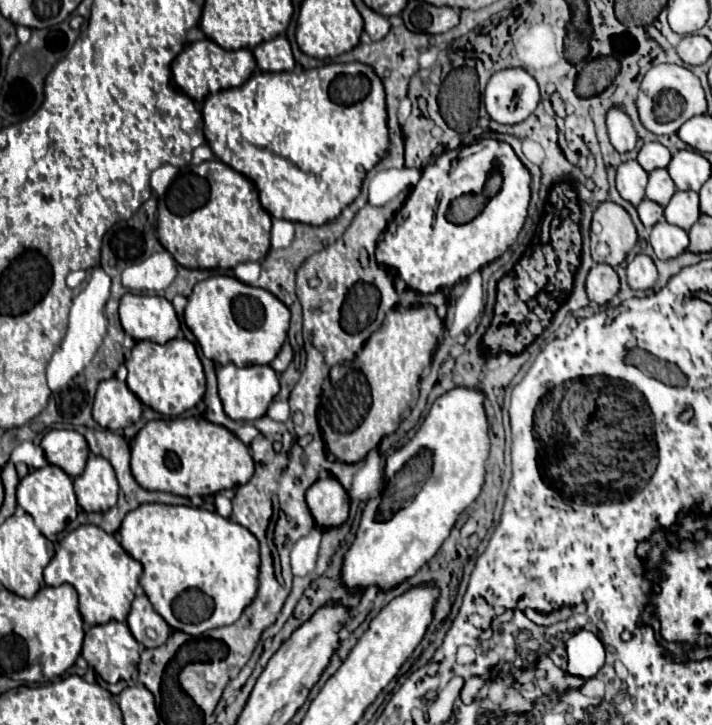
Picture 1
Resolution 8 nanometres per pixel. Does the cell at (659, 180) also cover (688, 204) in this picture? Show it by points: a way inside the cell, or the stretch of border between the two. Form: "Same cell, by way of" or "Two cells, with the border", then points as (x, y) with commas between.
Two cells, with the border (664, 208), (666, 207), (666, 205), (668, 205), (670, 199), (672, 199), (674, 193), (676, 193), (677, 190)

